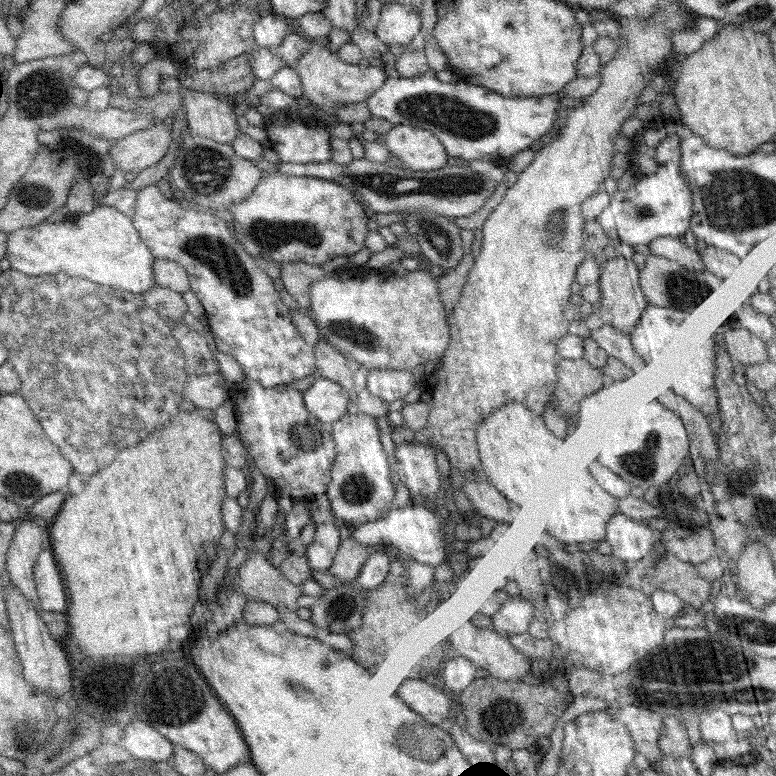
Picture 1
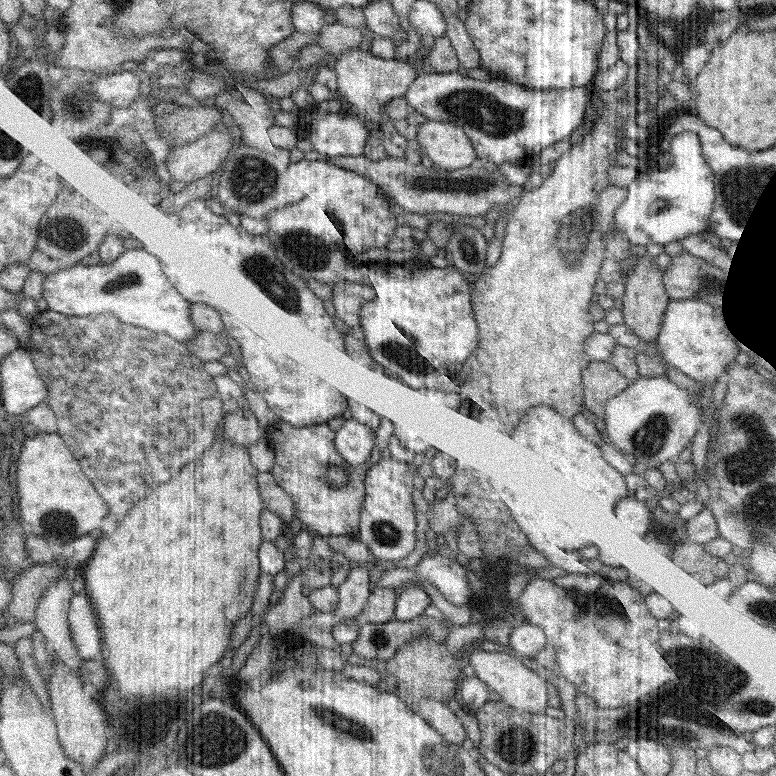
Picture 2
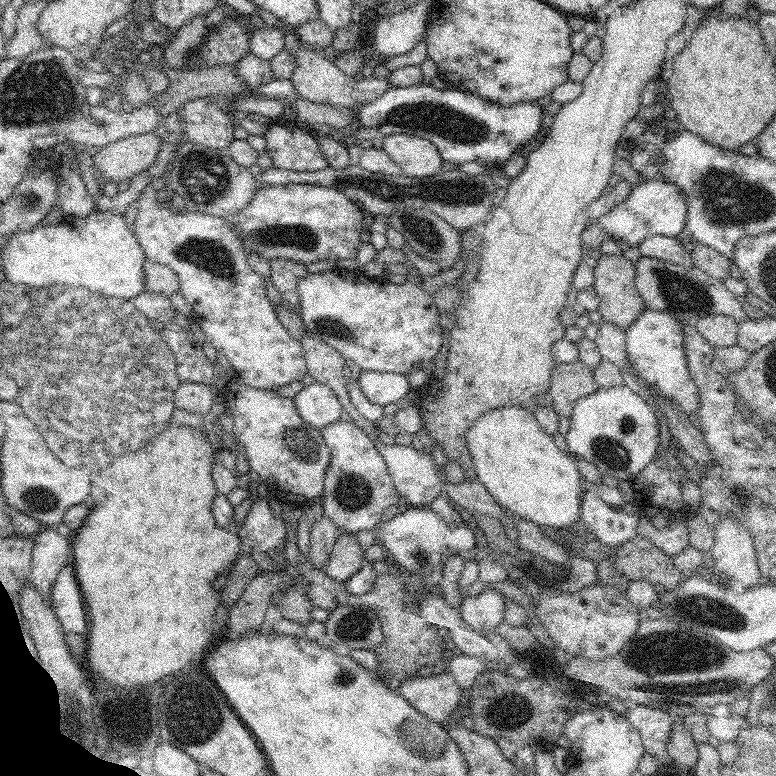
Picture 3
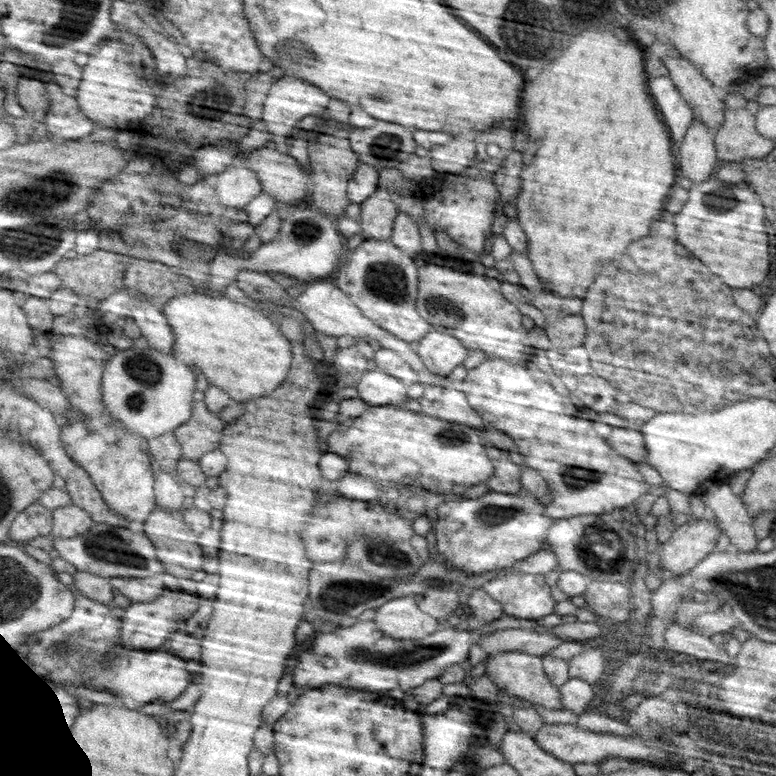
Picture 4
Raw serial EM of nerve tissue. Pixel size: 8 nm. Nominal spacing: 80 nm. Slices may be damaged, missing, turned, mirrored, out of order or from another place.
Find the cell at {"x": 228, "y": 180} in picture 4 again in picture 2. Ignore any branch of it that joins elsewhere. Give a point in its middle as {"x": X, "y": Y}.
{"x": 528, "y": 641}

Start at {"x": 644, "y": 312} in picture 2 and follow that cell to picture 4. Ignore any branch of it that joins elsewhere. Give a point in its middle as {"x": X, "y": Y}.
{"x": 179, "y": 552}

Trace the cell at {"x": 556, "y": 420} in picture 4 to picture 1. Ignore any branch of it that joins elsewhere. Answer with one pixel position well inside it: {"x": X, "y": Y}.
{"x": 242, "y": 305}

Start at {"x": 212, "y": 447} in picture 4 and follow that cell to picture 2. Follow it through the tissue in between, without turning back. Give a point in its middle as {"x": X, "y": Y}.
{"x": 601, "y": 380}

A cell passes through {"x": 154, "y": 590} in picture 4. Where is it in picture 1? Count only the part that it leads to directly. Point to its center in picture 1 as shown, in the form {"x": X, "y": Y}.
{"x": 672, "y": 248}

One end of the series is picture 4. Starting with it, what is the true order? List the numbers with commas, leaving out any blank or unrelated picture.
4, 3, 1, 2

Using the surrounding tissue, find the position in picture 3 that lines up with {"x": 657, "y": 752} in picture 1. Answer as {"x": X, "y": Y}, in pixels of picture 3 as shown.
{"x": 667, "y": 752}

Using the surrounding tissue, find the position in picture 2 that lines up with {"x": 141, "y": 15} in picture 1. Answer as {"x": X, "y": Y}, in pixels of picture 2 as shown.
{"x": 165, "y": 0}

